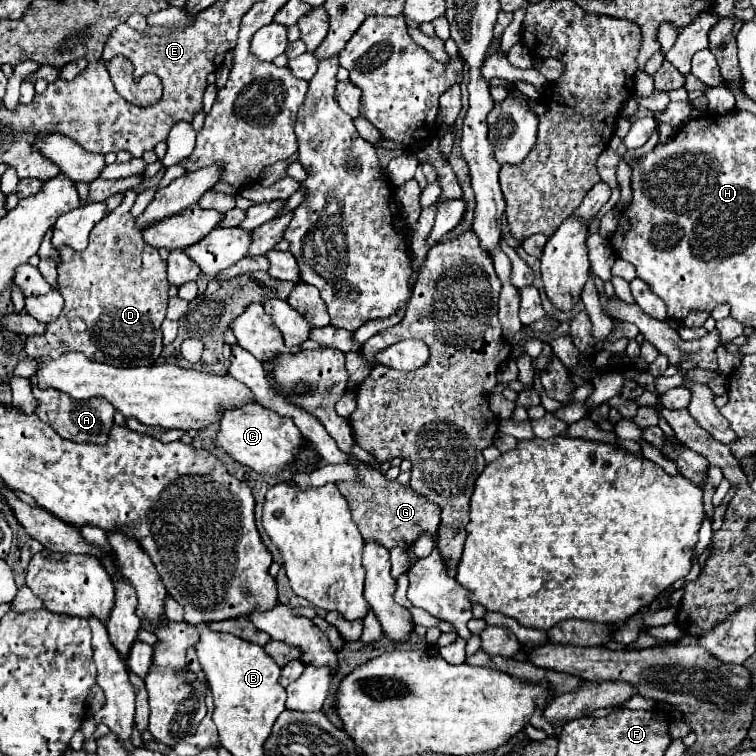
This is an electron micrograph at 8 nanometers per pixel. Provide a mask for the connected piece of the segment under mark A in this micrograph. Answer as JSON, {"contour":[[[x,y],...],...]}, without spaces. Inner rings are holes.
{"contour":[[[31,384],[33,388],[33,398],[37,400],[35,414],[47,424],[57,430],[59,436],[71,442],[93,442],[93,444],[103,444],[107,442],[107,428],[113,426],[113,414],[115,408],[105,400],[105,398],[91,398],[91,400],[71,400],[71,396],[55,390],[55,388],[39,388],[37,384]]]}

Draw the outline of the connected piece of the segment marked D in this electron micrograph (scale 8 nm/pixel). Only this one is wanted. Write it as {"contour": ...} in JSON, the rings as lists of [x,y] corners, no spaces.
{"contour":[[[133,190],[125,192],[123,202],[109,216],[105,216],[89,236],[89,246],[83,252],[75,252],[69,246],[57,248],[61,252],[59,266],[59,284],[57,290],[65,298],[65,308],[59,320],[47,324],[43,334],[33,334],[25,342],[25,354],[31,358],[59,358],[67,352],[83,352],[95,362],[109,366],[151,366],[161,354],[163,334],[161,322],[167,314],[167,290],[169,282],[165,276],[165,262],[161,260],[155,246],[147,246],[141,238],[141,232],[131,216],[131,206],[135,204],[137,194]]]}

